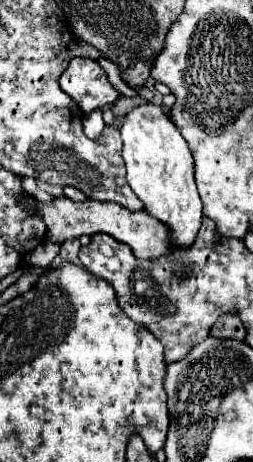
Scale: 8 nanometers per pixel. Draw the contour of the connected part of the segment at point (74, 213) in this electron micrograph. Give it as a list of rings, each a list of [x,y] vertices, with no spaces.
[[[22,192],[18,196],[20,206],[34,210],[46,224],[48,228],[48,238],[54,244],[62,244],[64,240],[70,238],[80,238],[82,234],[98,234],[98,232],[106,232],[112,238],[116,238],[118,242],[130,244],[134,256],[138,258],[158,258],[164,254],[170,254],[174,250],[174,246],[170,246],[170,230],[156,218],[152,218],[150,214],[142,212],[130,212],[118,204],[112,202],[98,202],[98,200],[84,200],[84,202],[74,202],[66,196],[60,198],[52,198],[52,202],[40,202],[36,196]]]

